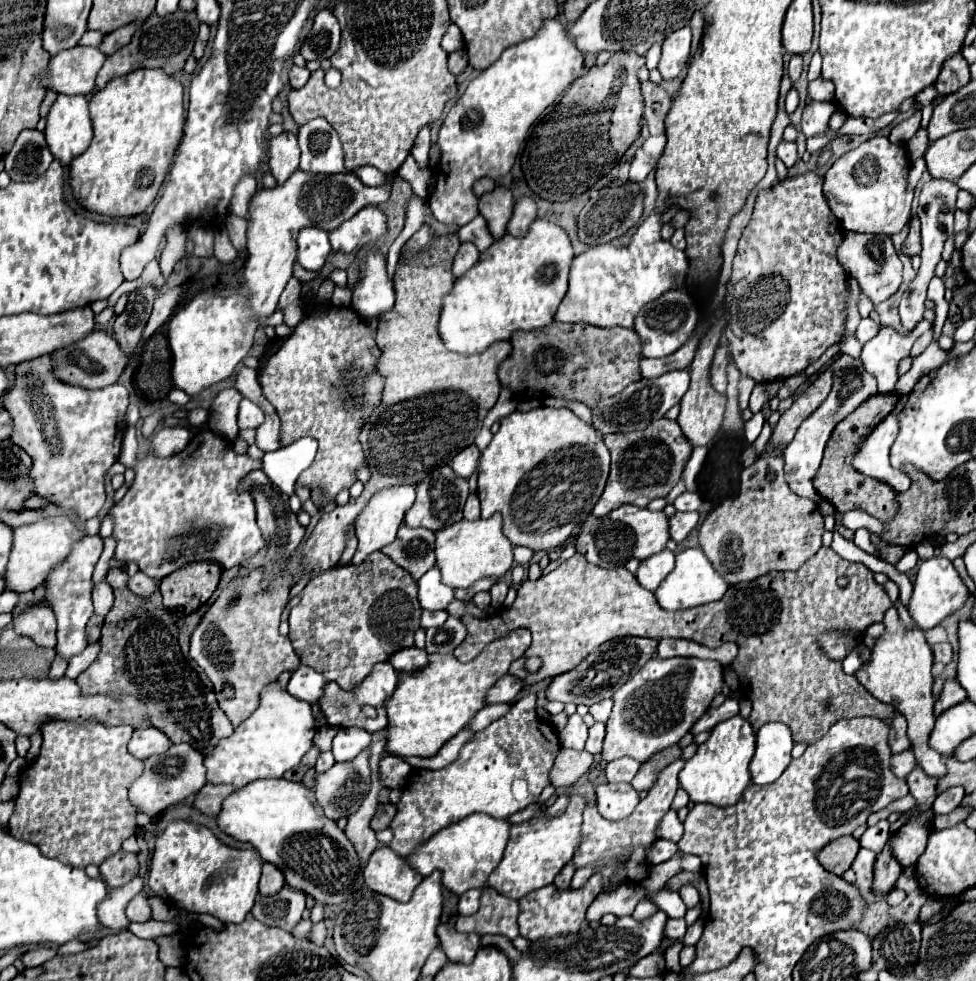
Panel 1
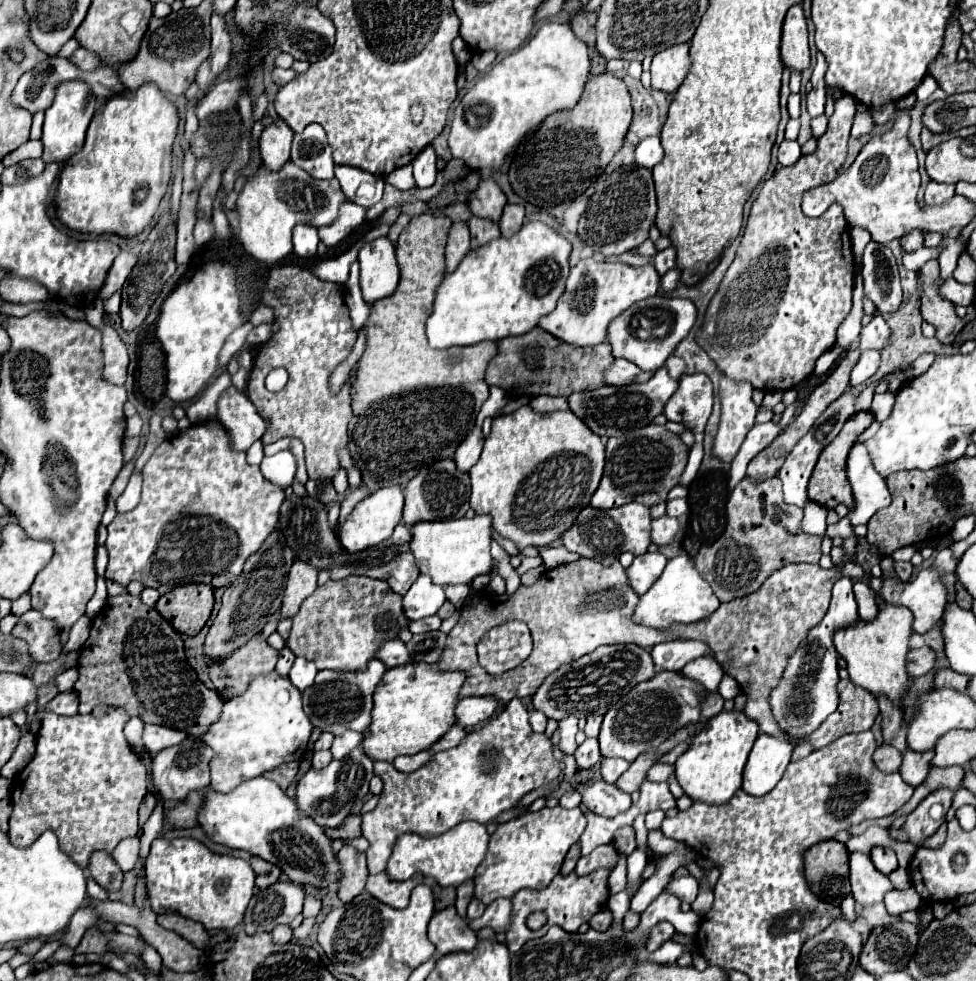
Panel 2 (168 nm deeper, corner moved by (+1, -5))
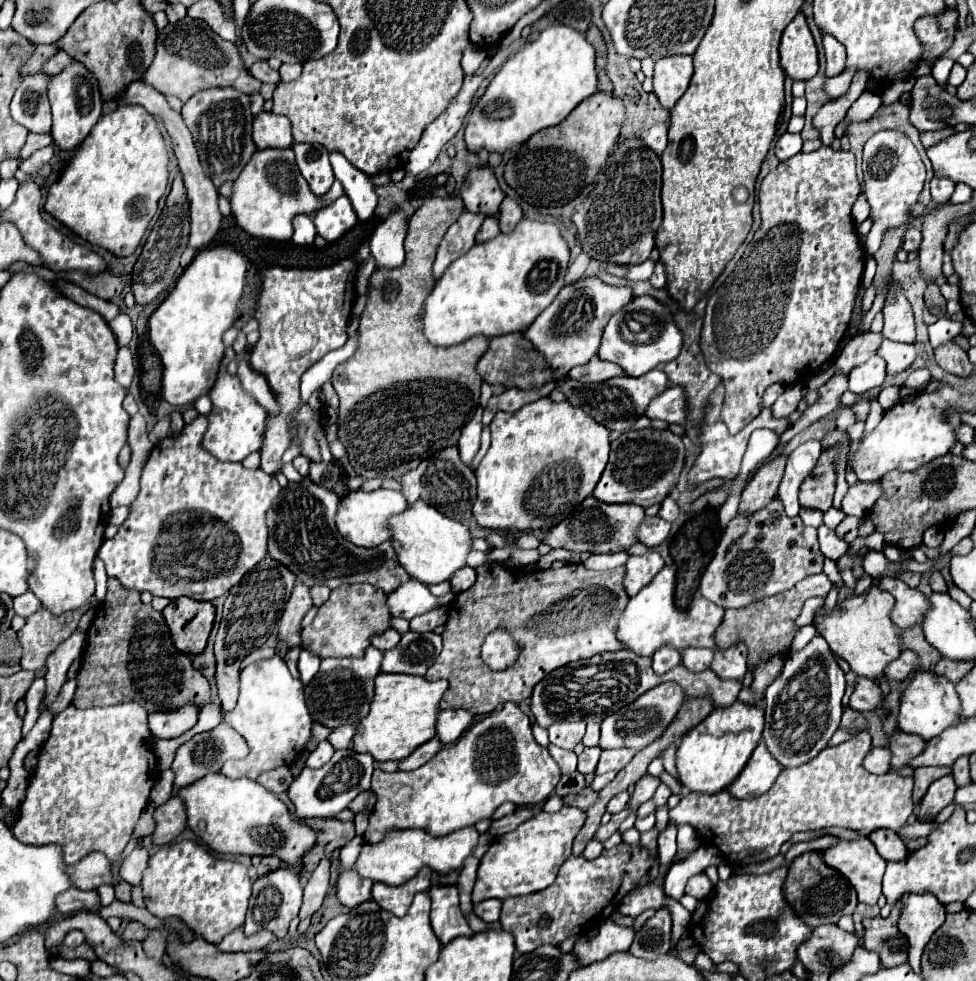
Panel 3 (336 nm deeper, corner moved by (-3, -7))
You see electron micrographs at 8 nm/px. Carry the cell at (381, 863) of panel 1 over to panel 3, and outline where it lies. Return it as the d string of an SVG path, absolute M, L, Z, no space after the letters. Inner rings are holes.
M422 867L422 871L418 871L418 875L404 885L390 887L384 883L374 883L372 897L384 911L392 911L392 915L402 917L410 909L412 897L420 891L428 891L430 877L432 877L430 867Z

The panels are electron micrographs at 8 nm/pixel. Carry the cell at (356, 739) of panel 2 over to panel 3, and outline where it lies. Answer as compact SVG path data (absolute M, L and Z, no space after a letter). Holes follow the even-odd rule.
M346 725L346 727L336 727L332 729L332 733L328 735L328 743L334 747L334 749L348 749L350 743L352 743L352 737L354 737L356 729Z

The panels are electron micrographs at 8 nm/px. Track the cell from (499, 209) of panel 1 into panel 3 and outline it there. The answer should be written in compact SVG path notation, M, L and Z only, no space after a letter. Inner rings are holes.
M476 167L476 169L468 171L468 175L460 187L460 197L468 211L496 215L500 209L500 203L504 199L504 193L502 193L492 169Z

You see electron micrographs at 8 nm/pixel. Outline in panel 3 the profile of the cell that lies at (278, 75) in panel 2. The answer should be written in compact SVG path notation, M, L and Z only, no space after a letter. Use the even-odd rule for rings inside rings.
M256 61L252 67L250 67L250 73L262 81L262 83L278 83L280 81L280 75L278 71L270 69L270 65L266 61Z

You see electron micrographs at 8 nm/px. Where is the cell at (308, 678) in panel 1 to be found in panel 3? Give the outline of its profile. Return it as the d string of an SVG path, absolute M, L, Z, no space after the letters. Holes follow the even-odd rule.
M302 649L302 653L300 653L300 661L298 661L298 671L300 671L302 683L308 683L308 681L316 675L318 667L320 667L320 659L318 659L318 655L314 655L312 651Z

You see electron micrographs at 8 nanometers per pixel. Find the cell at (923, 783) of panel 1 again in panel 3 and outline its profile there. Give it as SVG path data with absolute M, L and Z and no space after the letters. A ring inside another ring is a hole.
M896 729L890 737L890 751L892 751L892 769L900 769L900 767L906 767L908 761L912 757L916 757L922 749L926 747L924 739L918 737L918 735L910 735L910 733L904 733L900 729Z

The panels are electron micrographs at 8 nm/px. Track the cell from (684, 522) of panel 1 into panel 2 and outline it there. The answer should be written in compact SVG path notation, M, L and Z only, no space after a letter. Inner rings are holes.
M664 515L660 519L654 519L652 521L652 541L656 545L668 545L668 543L672 543L674 535L678 533L678 527L680 527L680 523L674 517L666 517Z

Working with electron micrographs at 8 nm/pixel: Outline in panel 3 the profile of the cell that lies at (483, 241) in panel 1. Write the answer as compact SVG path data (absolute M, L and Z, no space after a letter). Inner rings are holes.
M486 217L480 231L476 233L476 243L484 243L488 239L494 239L496 235L500 235L500 227L498 227L498 219L496 217Z

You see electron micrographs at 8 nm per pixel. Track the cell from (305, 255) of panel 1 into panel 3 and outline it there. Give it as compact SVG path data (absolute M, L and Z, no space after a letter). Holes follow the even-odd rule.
M296 215L296 219L292 221L292 227L294 227L292 241L296 245L312 245L312 241L316 237L316 227L310 217L312 215Z

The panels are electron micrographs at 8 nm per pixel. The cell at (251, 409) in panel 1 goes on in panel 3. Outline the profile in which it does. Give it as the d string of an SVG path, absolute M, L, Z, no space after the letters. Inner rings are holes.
M228 371L220 373L208 397L212 401L212 409L206 417L208 431L202 437L202 447L206 447L206 451L218 461L242 461L250 453L260 451L266 431L266 411L250 393L242 389L238 375L230 375Z

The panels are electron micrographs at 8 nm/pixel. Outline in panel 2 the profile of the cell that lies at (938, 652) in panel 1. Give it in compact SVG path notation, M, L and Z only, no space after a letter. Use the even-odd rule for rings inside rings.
M926 645L908 653L908 673L912 677L926 675L928 671L932 671L934 663L936 663L936 653Z

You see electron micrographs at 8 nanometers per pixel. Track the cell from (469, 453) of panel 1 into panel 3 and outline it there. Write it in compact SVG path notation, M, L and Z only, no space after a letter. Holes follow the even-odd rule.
M478 409L478 413L474 413L474 417L470 419L470 423L462 429L460 441L458 441L458 449L460 449L460 457L464 463L470 463L474 459L474 455L480 449L480 433L482 433L482 411Z

